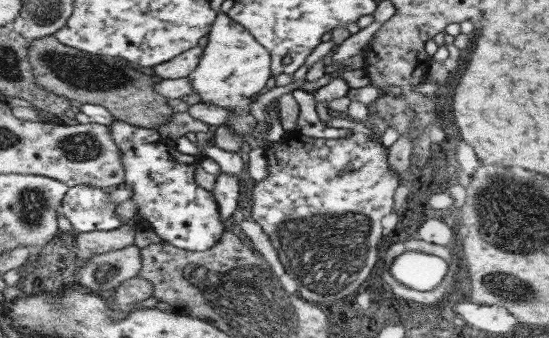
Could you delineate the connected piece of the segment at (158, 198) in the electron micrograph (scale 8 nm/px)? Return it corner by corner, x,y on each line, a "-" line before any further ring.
123,120
109,126
125,151
127,177
124,187
135,192
133,202
139,206
142,226
154,230
164,242
183,250
214,250
231,226
223,220
222,205
214,191
203,189
195,179
200,163
197,156
181,153
175,140
163,137
157,128
136,126

